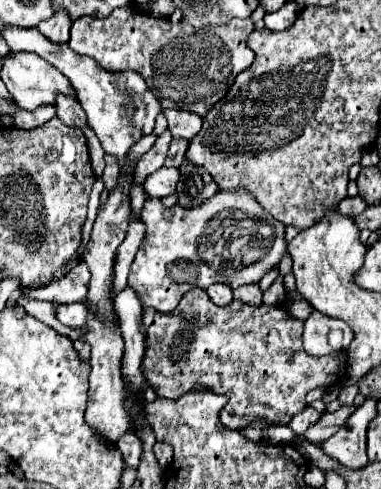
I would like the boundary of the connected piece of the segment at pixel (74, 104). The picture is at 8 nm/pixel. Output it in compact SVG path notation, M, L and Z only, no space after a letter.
M59 97L59 101L55 101L55 109L57 109L57 117L69 125L69 127L89 127L87 125L87 117L83 113L83 107L79 105L77 97Z

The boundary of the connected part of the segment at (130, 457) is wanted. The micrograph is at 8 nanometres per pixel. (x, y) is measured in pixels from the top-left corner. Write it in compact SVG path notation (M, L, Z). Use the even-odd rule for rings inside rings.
M127 431L119 441L117 447L123 455L125 461L125 469L137 469L139 461L141 461L141 453L143 453L143 443L139 441L139 437L135 437L135 431Z

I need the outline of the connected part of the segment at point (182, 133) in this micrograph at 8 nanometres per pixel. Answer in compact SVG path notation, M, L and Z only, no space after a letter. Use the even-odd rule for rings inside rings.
M163 109L163 113L169 121L169 131L173 137L193 139L201 129L201 117L195 113L179 111L179 109Z

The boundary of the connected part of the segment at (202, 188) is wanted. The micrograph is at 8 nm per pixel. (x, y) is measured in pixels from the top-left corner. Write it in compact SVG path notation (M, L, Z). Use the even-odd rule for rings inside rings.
M183 161L179 171L181 171L181 177L177 183L177 205L179 207L193 209L195 205L201 205L205 199L217 193L219 189L217 183L203 167Z

